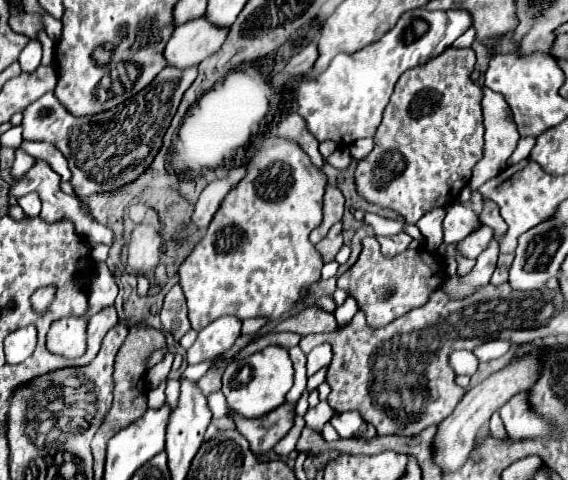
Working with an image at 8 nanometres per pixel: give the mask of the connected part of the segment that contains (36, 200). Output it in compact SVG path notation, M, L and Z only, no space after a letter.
M29 193L17 200L19 206L29 217L38 216L41 211L41 201L37 193Z

